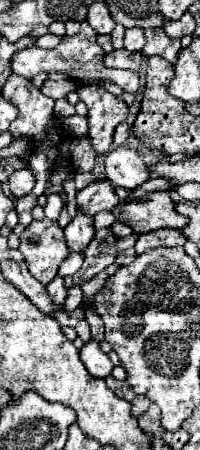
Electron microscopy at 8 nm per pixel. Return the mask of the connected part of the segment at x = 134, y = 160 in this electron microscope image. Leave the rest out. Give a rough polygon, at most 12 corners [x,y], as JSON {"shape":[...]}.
{"shape":[[128,147],[106,155],[106,179],[136,189],[150,177],[144,159]]}

